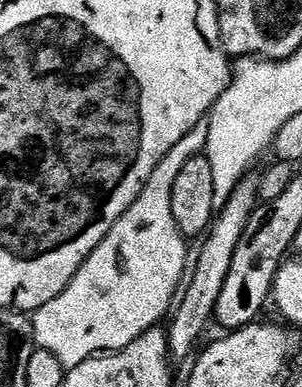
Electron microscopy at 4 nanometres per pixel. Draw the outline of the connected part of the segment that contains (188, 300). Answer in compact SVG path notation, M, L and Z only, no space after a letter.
M245 177L231 193L226 204L217 211L213 226L207 231L207 238L200 244L199 265L195 269L195 277L192 278L187 295L183 298L183 305L176 307L168 320L169 353L174 360L182 361L192 356L198 350L197 342L200 341L201 334L208 329L209 323L211 327L214 322L215 301L219 301L219 293L223 293L223 281L227 281L231 257L235 257L235 245L239 245L239 237L243 237L243 229L247 229L247 221L251 221L253 210L258 206L257 179Z

